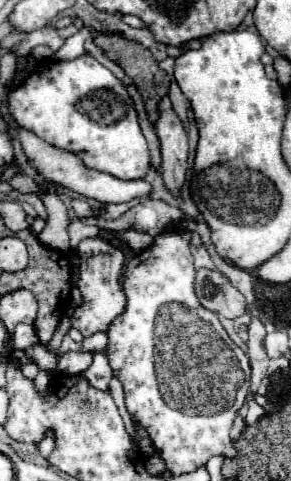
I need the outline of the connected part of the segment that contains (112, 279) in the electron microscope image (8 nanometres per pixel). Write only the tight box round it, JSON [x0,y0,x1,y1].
[71,237,125,337]

